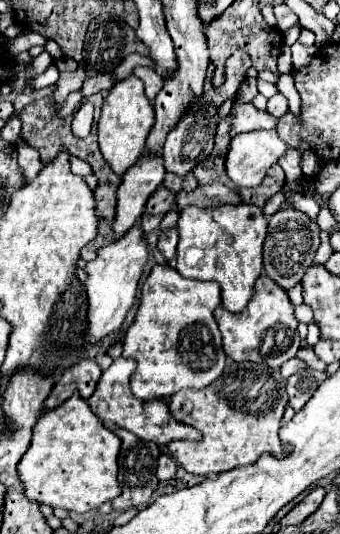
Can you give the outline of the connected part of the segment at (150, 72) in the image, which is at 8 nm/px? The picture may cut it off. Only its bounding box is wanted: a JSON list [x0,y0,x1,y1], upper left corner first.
[134,67,160,101]

